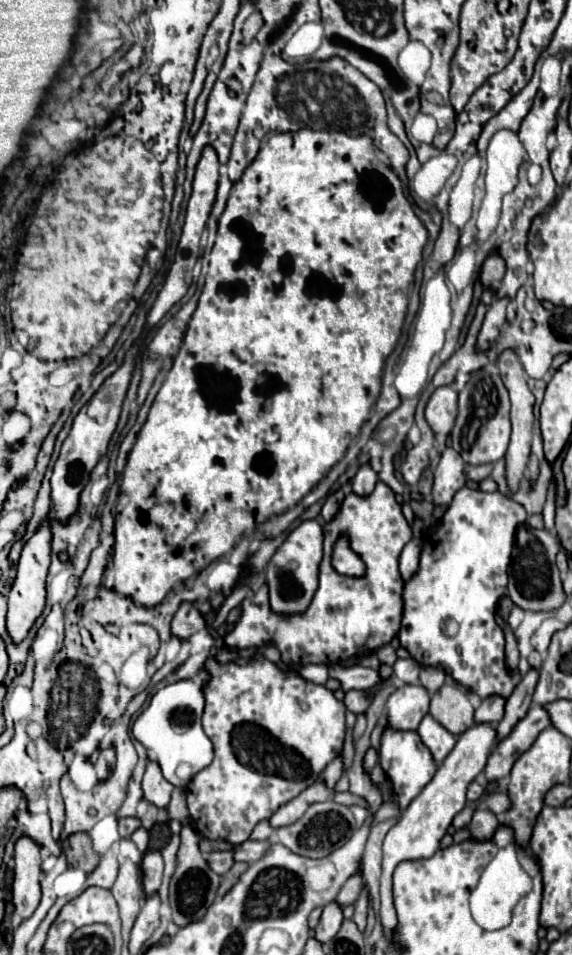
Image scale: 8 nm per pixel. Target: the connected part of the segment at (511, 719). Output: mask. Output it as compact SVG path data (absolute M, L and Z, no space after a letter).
M530 668L530 672L522 678L522 682L514 688L512 696L508 696L506 700L506 714L502 718L502 722L496 726L498 732L498 740L502 740L504 736L510 734L510 730L514 728L514 724L528 712L530 704L532 704L532 692L538 684L538 670Z

